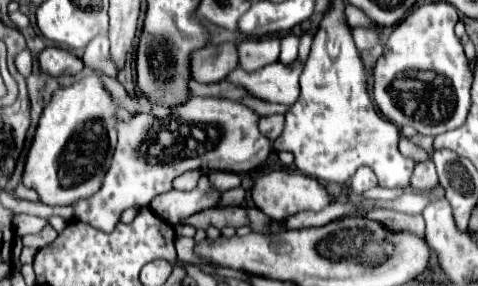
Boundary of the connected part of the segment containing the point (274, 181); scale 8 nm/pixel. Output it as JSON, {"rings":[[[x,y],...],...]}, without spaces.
{"rings":[[[272,171],[268,175],[258,177],[258,181],[252,189],[252,199],[262,213],[266,213],[270,219],[276,219],[276,221],[282,221],[300,211],[320,211],[332,203],[330,193],[326,191],[326,187],[320,181],[316,181],[314,177],[308,177],[304,173],[298,173],[298,171],[296,173]]]}

